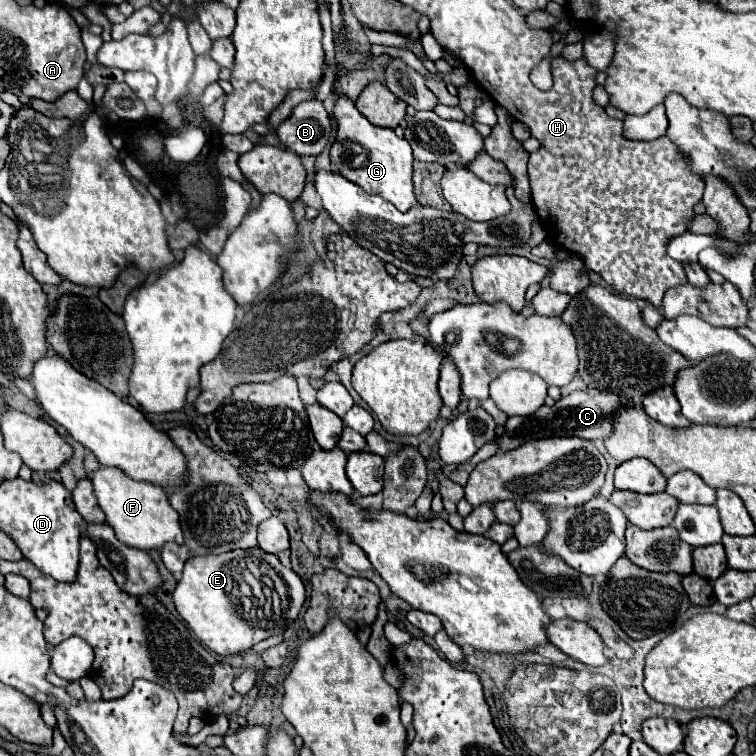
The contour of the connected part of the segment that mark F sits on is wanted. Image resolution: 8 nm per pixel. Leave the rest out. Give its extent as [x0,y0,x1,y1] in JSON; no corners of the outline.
[91,468,183,550]

